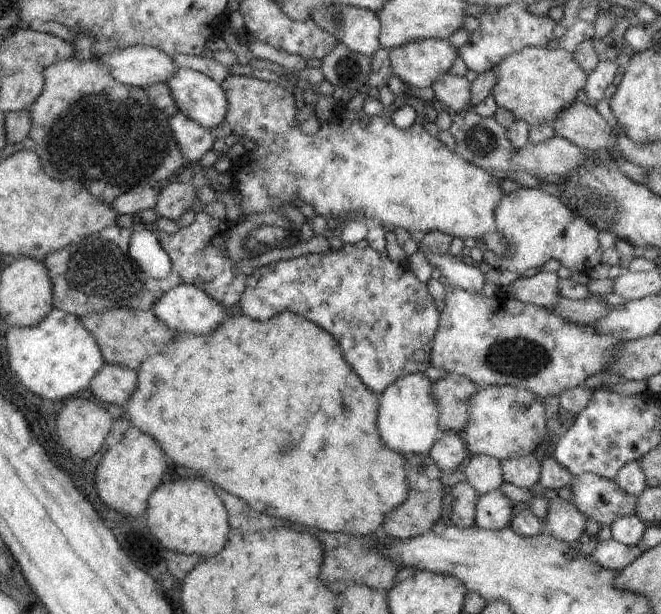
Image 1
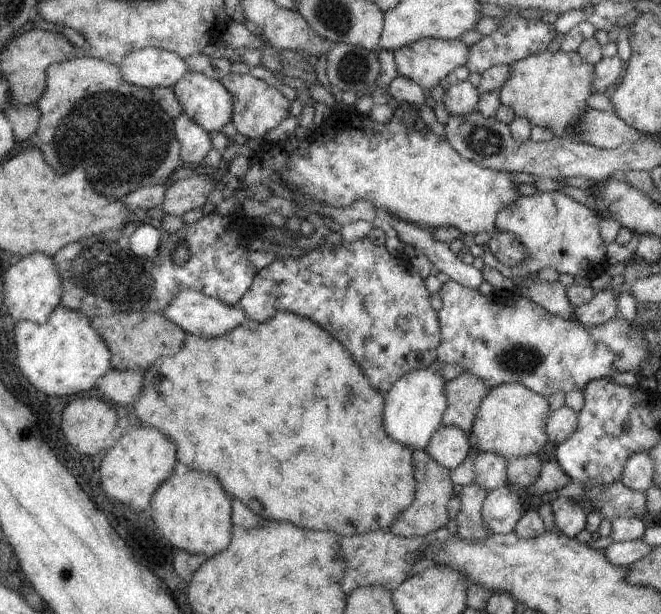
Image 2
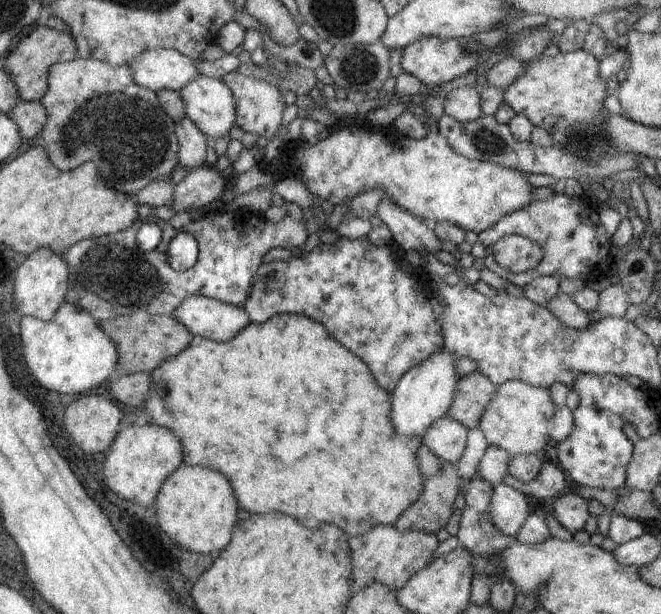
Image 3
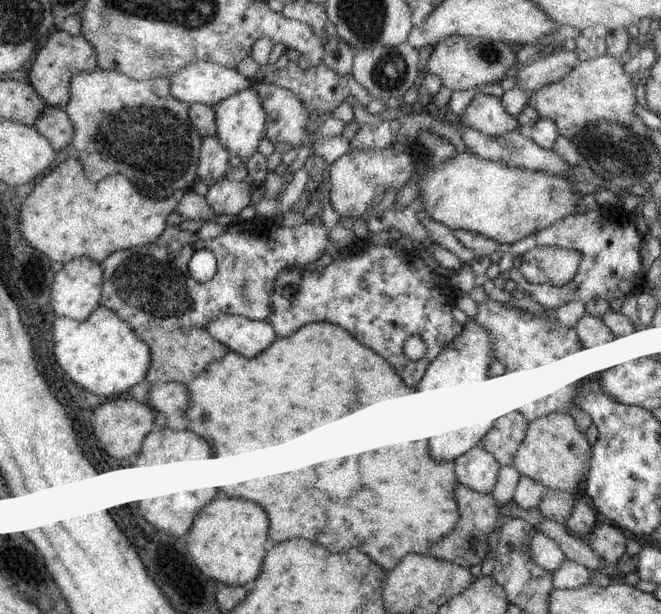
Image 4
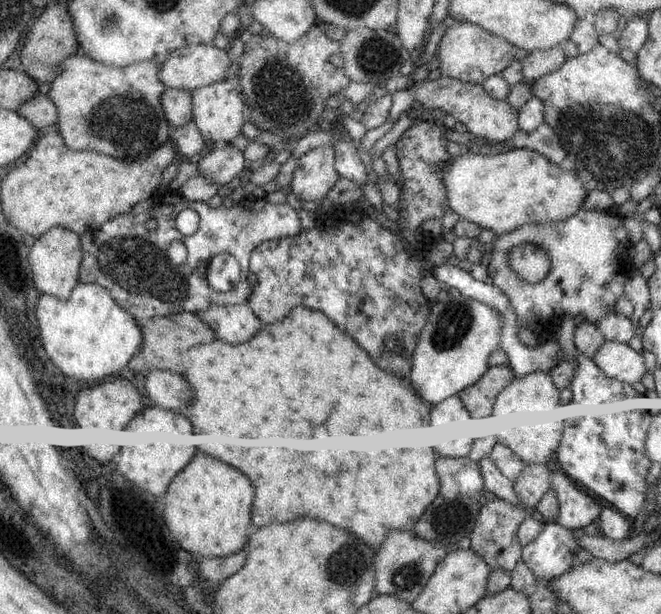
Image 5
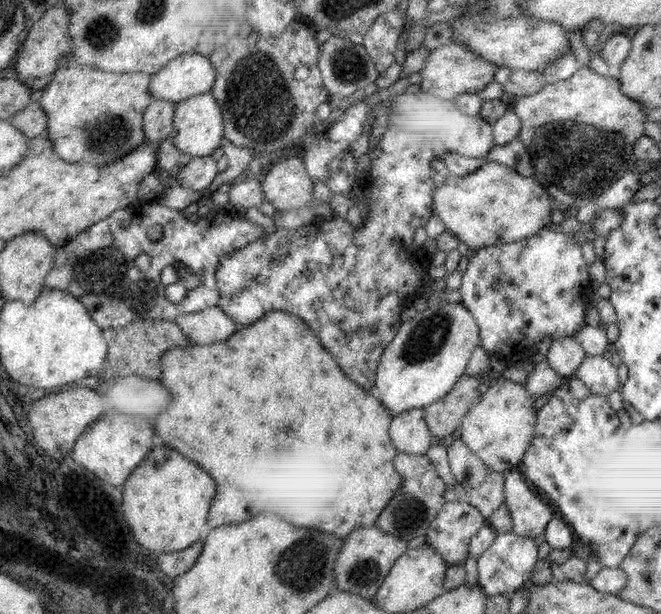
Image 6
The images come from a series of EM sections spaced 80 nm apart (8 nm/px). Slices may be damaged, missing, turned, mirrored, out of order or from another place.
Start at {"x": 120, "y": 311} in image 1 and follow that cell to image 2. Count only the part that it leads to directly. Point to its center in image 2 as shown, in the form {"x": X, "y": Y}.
{"x": 137, "y": 339}

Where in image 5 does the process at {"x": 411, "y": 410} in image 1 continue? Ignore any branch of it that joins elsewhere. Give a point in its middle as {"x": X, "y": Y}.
{"x": 453, "y": 352}

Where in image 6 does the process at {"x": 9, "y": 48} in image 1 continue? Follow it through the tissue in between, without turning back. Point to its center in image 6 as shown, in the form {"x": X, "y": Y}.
{"x": 48, "y": 49}

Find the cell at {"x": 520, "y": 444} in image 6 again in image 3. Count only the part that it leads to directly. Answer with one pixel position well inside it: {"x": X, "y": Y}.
{"x": 516, "y": 420}

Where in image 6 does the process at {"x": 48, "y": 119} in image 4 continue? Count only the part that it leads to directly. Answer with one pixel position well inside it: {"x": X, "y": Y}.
{"x": 34, "y": 122}

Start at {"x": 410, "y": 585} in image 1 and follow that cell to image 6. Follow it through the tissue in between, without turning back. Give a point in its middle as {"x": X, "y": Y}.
{"x": 417, "y": 579}

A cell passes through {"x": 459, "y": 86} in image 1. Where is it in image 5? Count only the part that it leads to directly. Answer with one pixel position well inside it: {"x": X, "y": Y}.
{"x": 494, "y": 120}

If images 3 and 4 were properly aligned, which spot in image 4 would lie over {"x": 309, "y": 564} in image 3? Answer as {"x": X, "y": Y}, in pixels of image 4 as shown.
{"x": 336, "y": 593}

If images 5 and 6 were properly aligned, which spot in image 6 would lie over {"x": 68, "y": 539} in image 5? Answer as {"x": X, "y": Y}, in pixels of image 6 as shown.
{"x": 29, "y": 529}

